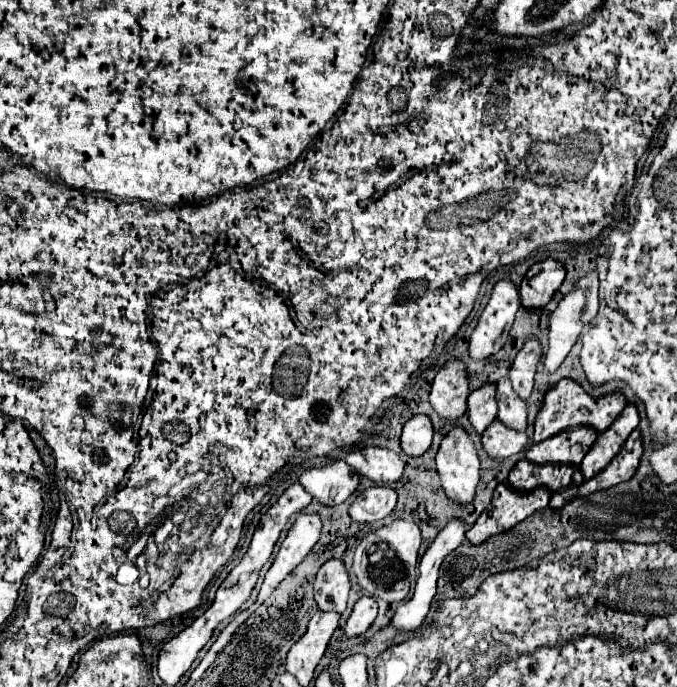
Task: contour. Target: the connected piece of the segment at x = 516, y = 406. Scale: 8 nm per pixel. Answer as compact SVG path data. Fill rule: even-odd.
M509 378L497 382L497 402L499 402L499 420L513 430L527 430L527 402L513 394Z

